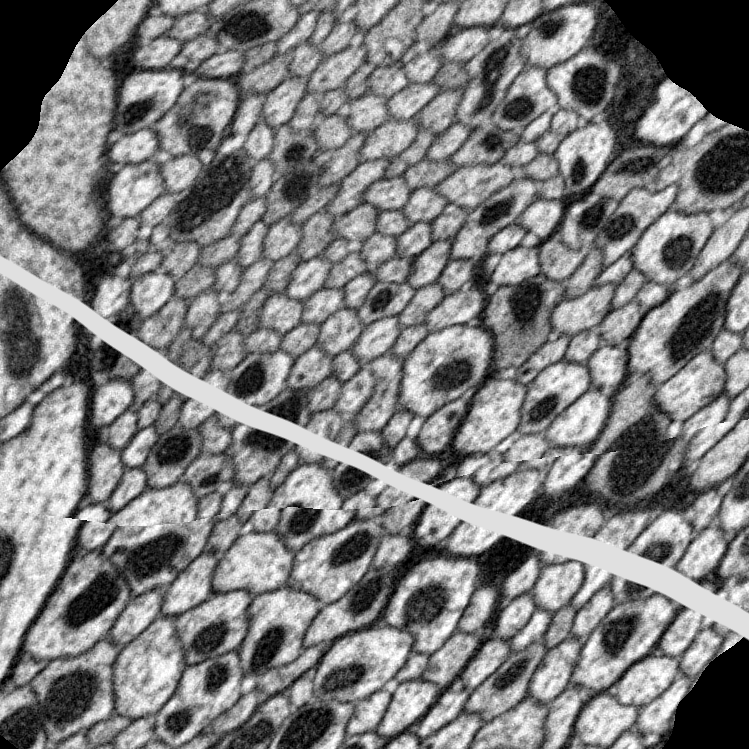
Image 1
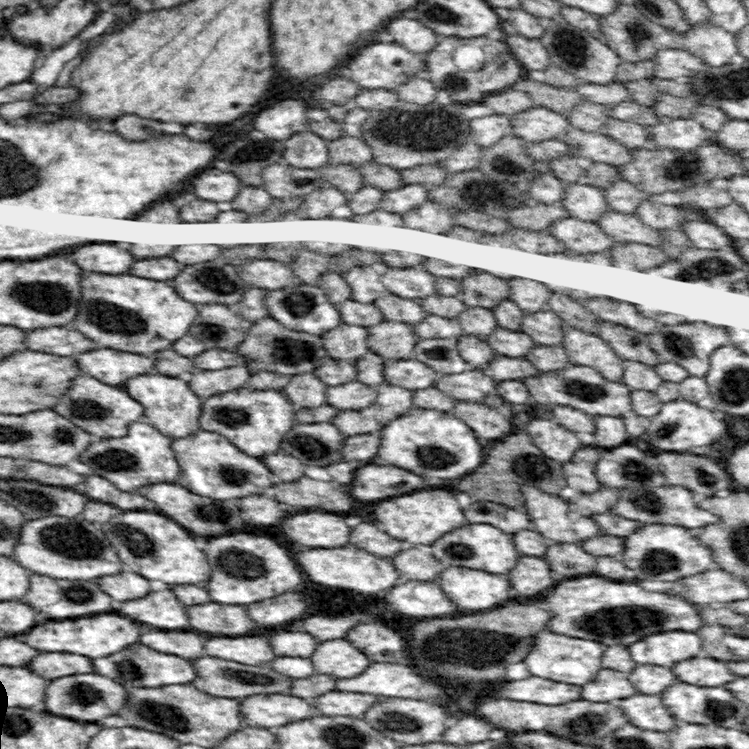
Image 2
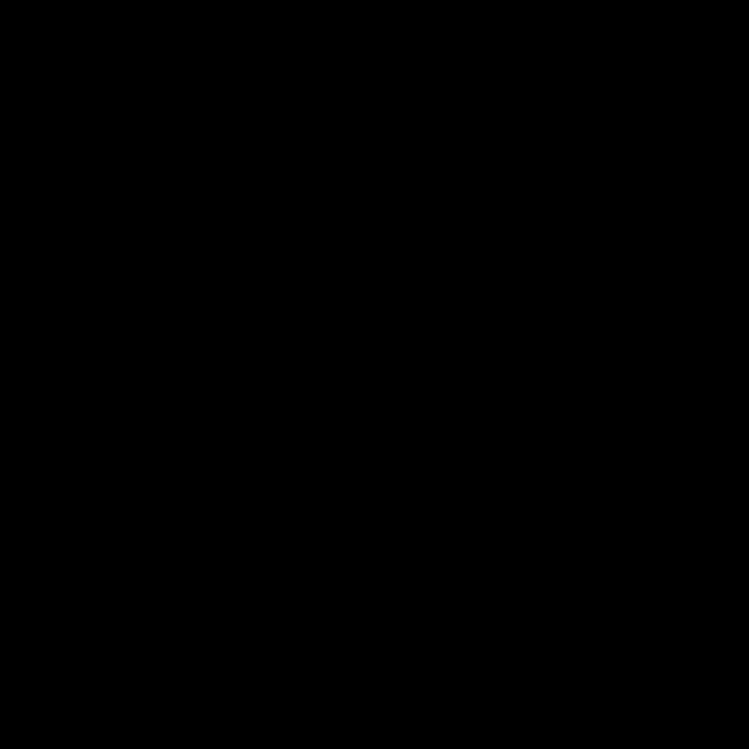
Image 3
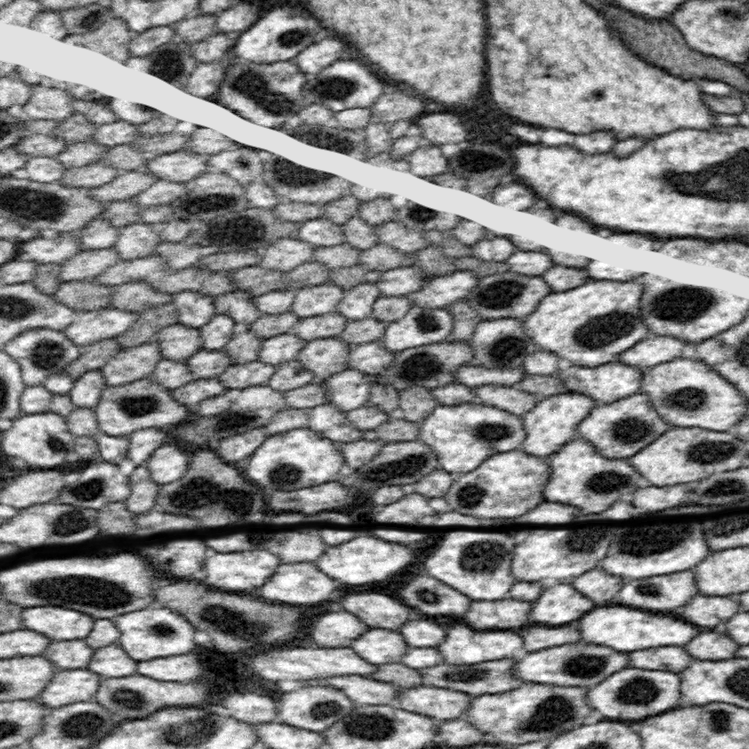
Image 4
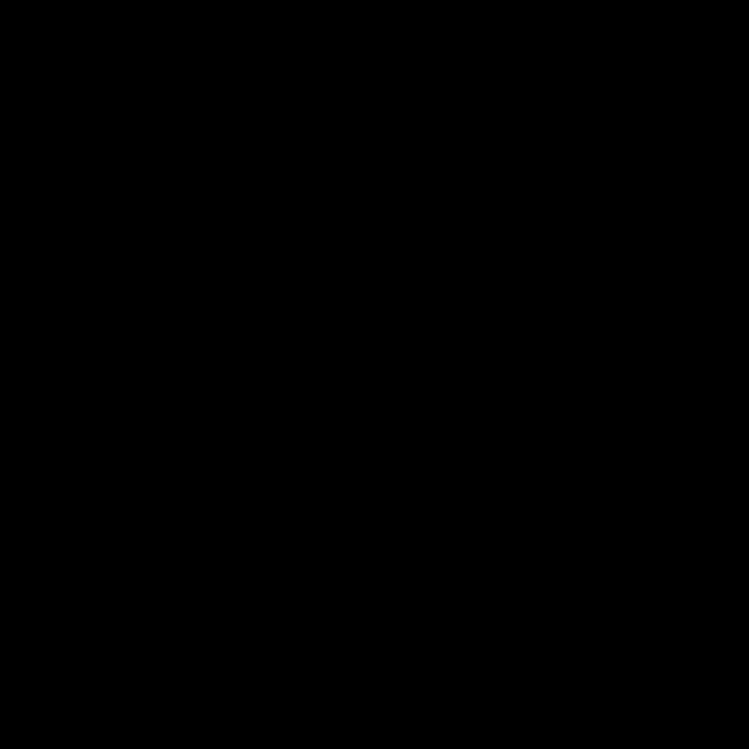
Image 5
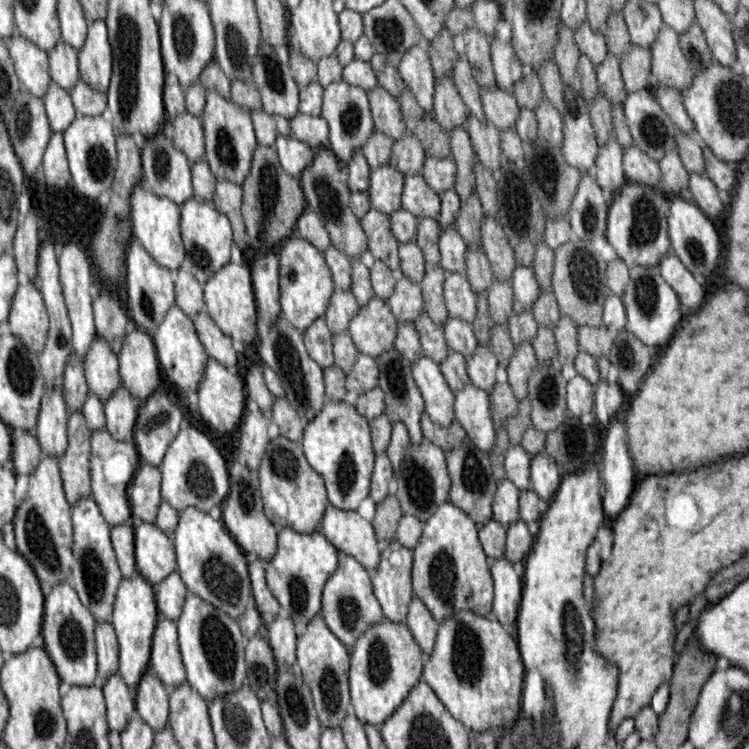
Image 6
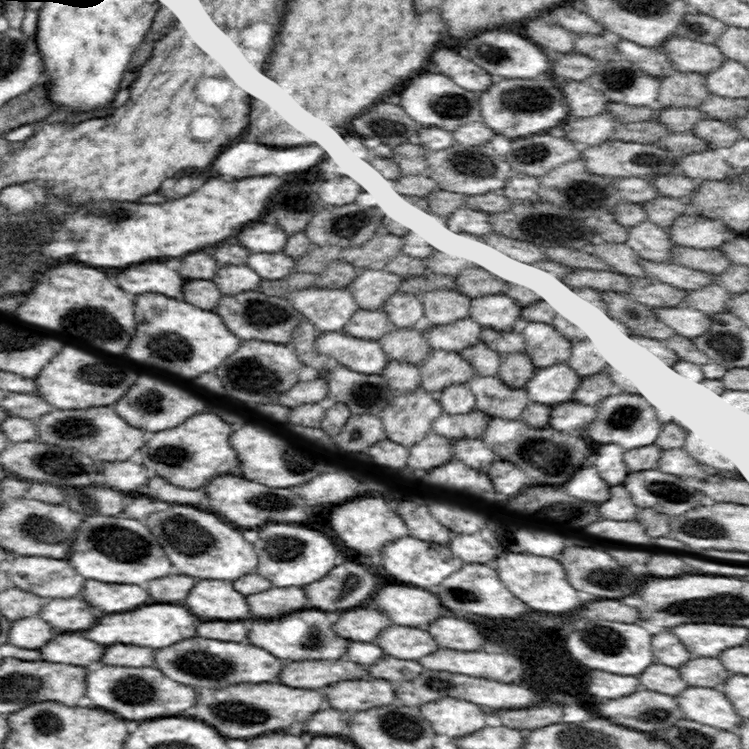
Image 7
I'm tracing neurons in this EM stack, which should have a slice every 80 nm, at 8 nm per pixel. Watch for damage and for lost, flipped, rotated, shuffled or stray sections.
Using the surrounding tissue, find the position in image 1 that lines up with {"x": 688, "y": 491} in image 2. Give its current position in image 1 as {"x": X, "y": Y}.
{"x": 646, "y": 181}

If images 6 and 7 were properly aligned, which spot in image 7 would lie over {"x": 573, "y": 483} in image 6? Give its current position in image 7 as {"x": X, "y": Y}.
{"x": 244, "y": 204}

